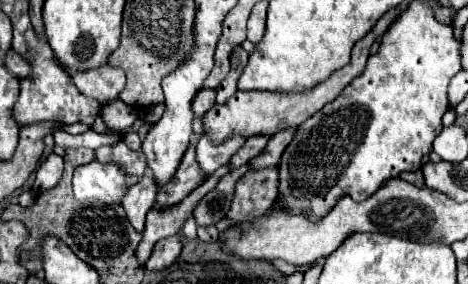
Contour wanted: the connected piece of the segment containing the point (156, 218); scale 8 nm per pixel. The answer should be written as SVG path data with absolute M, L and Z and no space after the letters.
M224 165L224 169L220 169L220 173L216 173L216 177L210 177L210 179L204 181L200 187L196 187L180 205L174 205L174 207L162 209L162 211L150 209L150 213L148 213L148 217L146 217L144 239L140 241L138 251L136 251L136 257L138 257L138 261L140 261L142 265L144 265L144 261L150 257L152 247L156 245L156 241L180 233L180 229L182 229L186 217L192 215L192 209L198 205L200 197L204 197L204 193L208 193L210 189L214 189L218 177L220 177L220 175L226 175L228 171L230 171L228 165Z

